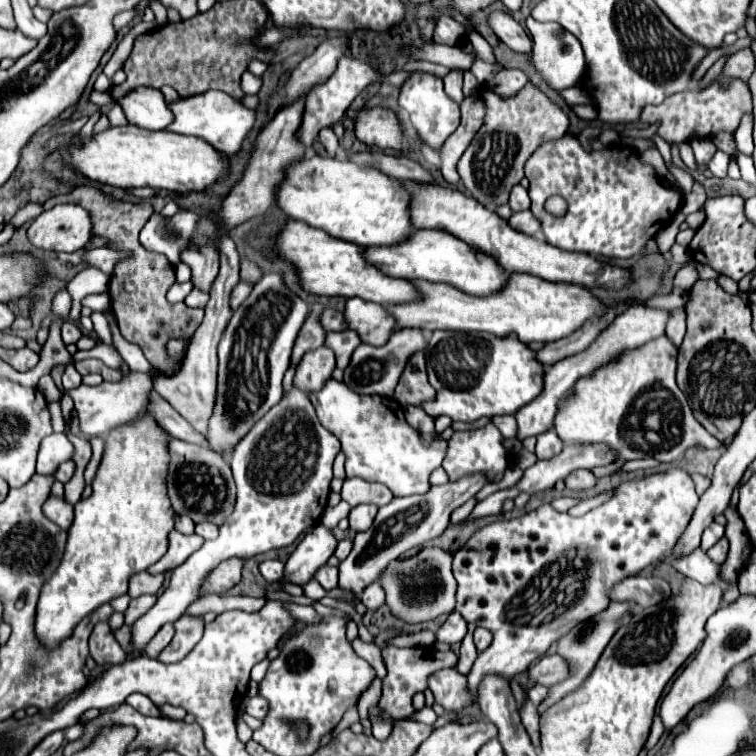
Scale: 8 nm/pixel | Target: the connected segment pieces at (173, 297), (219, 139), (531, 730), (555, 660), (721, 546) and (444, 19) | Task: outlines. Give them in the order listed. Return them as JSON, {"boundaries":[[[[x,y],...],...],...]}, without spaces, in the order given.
{"boundaries":[[[[189,281],[189,283],[175,283],[175,285],[169,289],[167,299],[169,299],[171,303],[179,303],[179,301],[185,299],[185,295],[187,295],[191,289],[193,289],[193,283],[191,283],[191,281]]],[[[207,91],[195,97],[179,99],[177,103],[169,103],[169,109],[175,115],[175,121],[169,125],[169,131],[201,137],[225,155],[235,155],[243,149],[243,143],[257,119],[257,113],[253,109],[245,107],[241,101],[235,101],[223,91]]],[[[526,695],[525,703],[520,710],[520,717],[523,726],[527,730],[532,744],[537,751],[540,750],[540,728],[539,719],[540,716],[537,712],[537,706],[535,706]]],[[[553,653],[553,655],[545,655],[541,661],[537,661],[537,663],[527,671],[527,675],[531,677],[533,683],[551,687],[551,685],[555,685],[555,683],[567,679],[569,669],[567,669],[565,659],[561,659],[557,653]]],[[[723,537],[723,539],[719,539],[719,541],[707,551],[707,555],[709,555],[717,565],[721,565],[721,563],[725,561],[725,557],[727,557],[727,551],[729,551],[729,541],[727,541],[727,537]]],[[[441,15],[433,33],[433,41],[435,43],[443,43],[443,45],[457,45],[459,39],[465,37],[465,27],[461,23],[457,23],[455,19],[451,19],[449,15]]]]}

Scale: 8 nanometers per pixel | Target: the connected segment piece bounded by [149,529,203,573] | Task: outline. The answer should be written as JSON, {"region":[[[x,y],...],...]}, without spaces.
{"region":[[[173,529],[169,533],[169,549],[167,549],[167,553],[149,569],[149,573],[163,573],[167,569],[179,567],[201,545],[203,545],[203,539],[199,535],[183,535],[183,533]]]}

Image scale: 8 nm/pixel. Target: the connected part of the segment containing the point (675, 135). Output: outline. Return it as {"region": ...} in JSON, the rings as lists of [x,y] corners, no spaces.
{"region":[[[737,81],[737,83],[731,83],[729,89],[721,89],[719,83],[713,83],[703,91],[685,91],[679,95],[671,95],[657,107],[653,107],[653,105],[643,107],[641,121],[647,125],[661,121],[661,127],[657,133],[665,141],[681,143],[685,139],[693,139],[693,137],[713,137],[719,131],[735,131],[743,113],[747,113],[751,109],[753,109],[751,93],[749,93],[747,83]]]}

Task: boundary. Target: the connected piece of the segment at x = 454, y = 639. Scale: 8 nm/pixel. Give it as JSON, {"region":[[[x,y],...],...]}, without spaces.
{"region":[[[453,611],[437,631],[437,641],[453,645],[453,643],[459,643],[465,637],[465,633],[467,633],[467,621],[457,611]]]}

